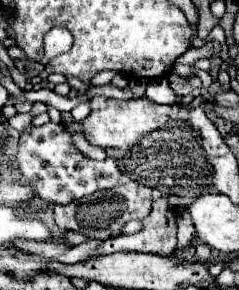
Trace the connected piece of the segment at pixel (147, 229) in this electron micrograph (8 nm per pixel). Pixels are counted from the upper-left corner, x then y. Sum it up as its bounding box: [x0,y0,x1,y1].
[96,196,178,256]

